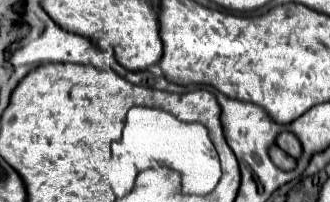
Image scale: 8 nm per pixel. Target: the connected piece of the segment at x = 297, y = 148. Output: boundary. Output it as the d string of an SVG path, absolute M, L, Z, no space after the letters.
M281 131L275 139L275 145L279 145L287 155L291 155L295 159L301 155L301 143L291 131Z

